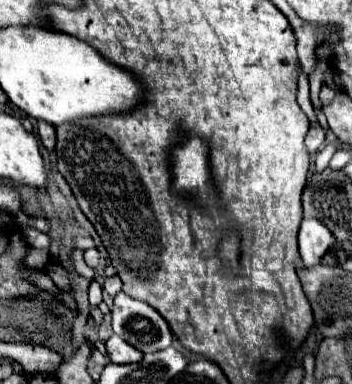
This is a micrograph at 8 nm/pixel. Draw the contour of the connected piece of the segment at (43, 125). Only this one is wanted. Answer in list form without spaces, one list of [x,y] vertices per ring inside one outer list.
[[[40,120],[38,122],[38,136],[42,140],[42,144],[48,148],[48,150],[54,150],[54,144],[56,144],[56,132],[54,132],[54,126]]]

